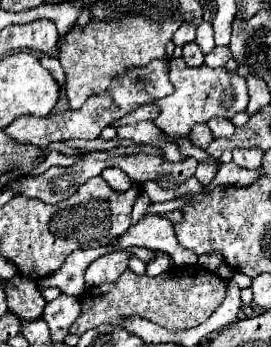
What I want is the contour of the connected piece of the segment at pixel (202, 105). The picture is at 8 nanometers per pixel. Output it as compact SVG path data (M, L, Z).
M182 57L170 59L168 63L170 63L168 75L170 83L174 85L174 93L154 103L156 107L160 107L160 113L152 121L158 129L164 129L168 135L184 139L190 135L196 123L208 123L212 117L224 117L230 121L236 113L246 109L248 103L246 79L242 79L238 73L228 73L226 69L210 69L206 65L192 69L184 63Z

